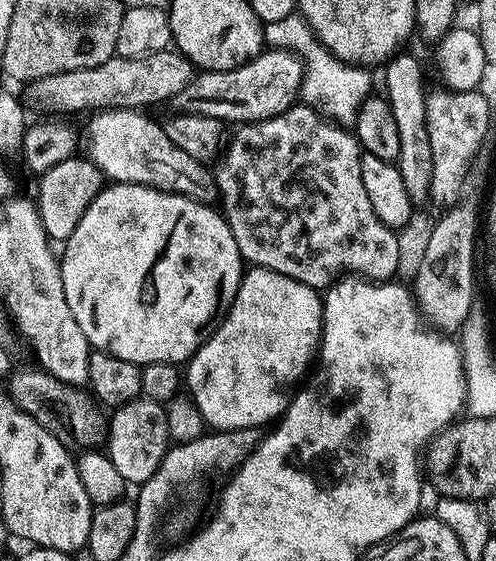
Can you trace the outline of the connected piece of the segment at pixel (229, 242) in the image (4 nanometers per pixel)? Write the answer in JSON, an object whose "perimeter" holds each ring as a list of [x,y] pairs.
{"perimeter":[[[110,183],[102,187],[101,192],[87,206],[83,218],[79,218],[79,226],[71,234],[71,238],[64,241],[65,253],[60,253],[61,277],[63,290],[67,294],[67,306],[79,322],[79,330],[87,337],[94,349],[110,352],[115,358],[123,358],[127,362],[144,366],[151,362],[167,362],[168,364],[184,365],[190,356],[199,351],[201,345],[213,335],[213,331],[221,324],[237,291],[241,285],[243,275],[243,261],[239,254],[239,246],[235,242],[235,234],[231,234],[229,222],[220,211],[201,204],[200,199],[183,196],[175,192],[161,192],[158,188],[149,188],[145,184]]]}

